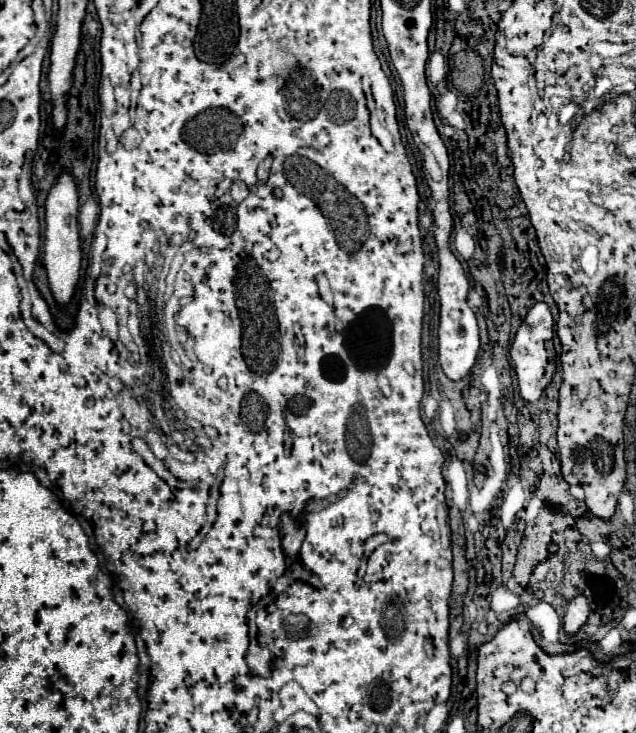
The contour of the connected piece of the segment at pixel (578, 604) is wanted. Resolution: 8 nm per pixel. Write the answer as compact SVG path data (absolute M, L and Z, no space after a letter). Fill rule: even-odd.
M576 596L568 602L566 606L566 616L564 616L564 632L566 634L576 634L588 620L590 608L584 596Z

